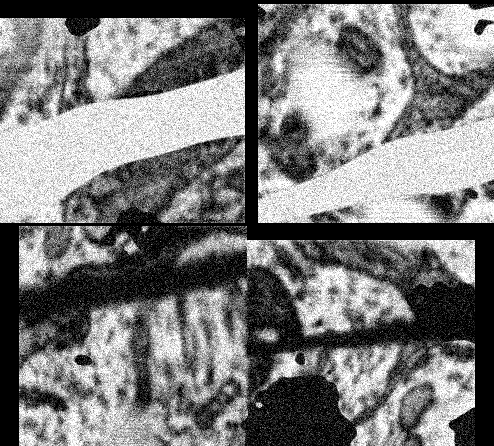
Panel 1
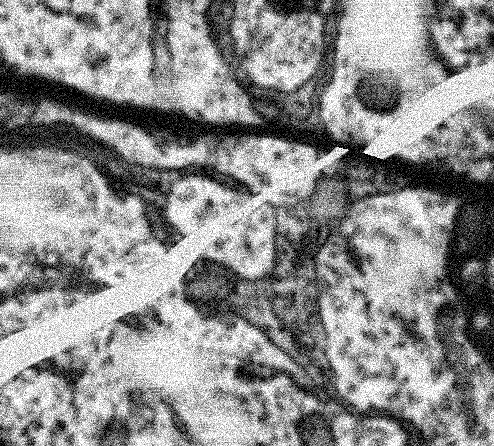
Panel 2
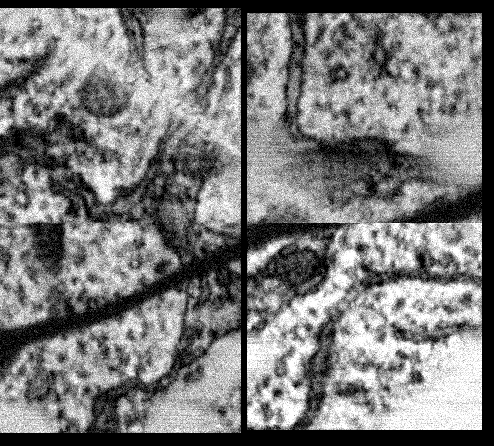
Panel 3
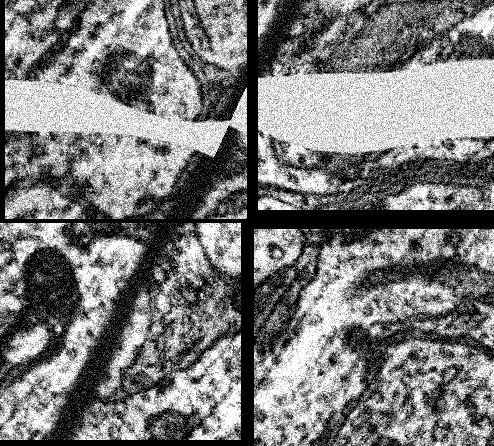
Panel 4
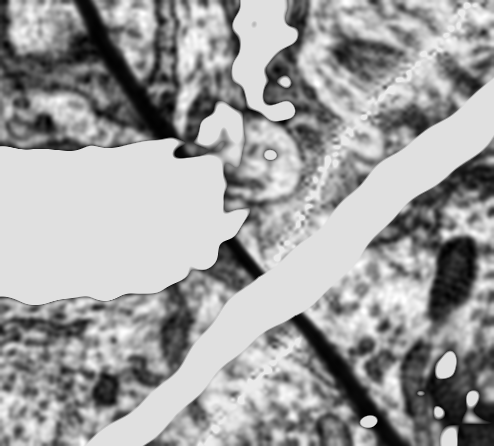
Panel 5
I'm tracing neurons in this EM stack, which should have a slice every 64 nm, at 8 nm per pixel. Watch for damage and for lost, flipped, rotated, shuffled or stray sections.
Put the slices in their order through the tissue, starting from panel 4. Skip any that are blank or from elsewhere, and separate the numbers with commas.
4, 1, 2, 5, 3

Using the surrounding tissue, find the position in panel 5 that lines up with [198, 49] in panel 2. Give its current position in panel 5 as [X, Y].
[203, 12]

